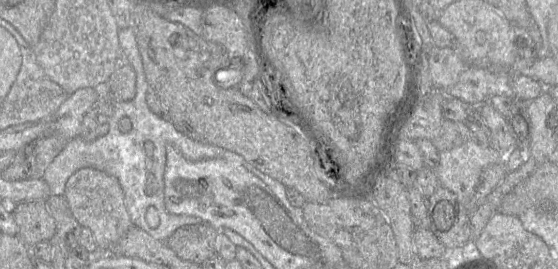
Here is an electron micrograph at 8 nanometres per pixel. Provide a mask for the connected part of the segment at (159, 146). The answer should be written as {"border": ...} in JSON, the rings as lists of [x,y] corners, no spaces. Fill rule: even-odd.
{"border":[[[129,26],[127,28],[122,28],[119,29],[118,32],[118,39],[119,39],[119,43],[120,43],[120,47],[122,50],[122,53],[126,56],[126,58],[128,59],[130,65],[133,67],[134,71],[129,67],[129,66],[125,66],[117,71],[114,71],[113,74],[110,76],[110,79],[107,81],[107,83],[105,84],[105,86],[100,89],[101,90],[101,99],[99,100],[99,110],[101,113],[105,113],[106,115],[108,115],[109,118],[109,124],[110,124],[110,129],[109,132],[102,136],[102,137],[98,137],[97,139],[95,139],[94,141],[85,141],[84,139],[82,139],[81,137],[76,137],[70,141],[68,141],[64,148],[60,151],[60,153],[56,156],[56,158],[54,159],[54,161],[50,164],[50,166],[45,170],[42,178],[43,180],[48,184],[49,188],[50,188],[50,194],[53,196],[63,196],[64,195],[64,191],[65,191],[65,186],[66,183],[68,181],[68,179],[78,170],[80,170],[81,168],[85,168],[85,167],[91,167],[91,168],[95,168],[99,171],[105,172],[106,174],[115,177],[124,192],[124,202],[125,202],[125,206],[126,209],[128,211],[128,214],[131,218],[131,221],[133,223],[134,226],[139,227],[140,229],[142,229],[143,231],[145,231],[146,233],[148,233],[150,236],[152,236],[154,239],[159,240],[161,242],[165,242],[167,241],[172,234],[179,228],[183,227],[183,226],[187,226],[187,225],[193,225],[193,224],[200,224],[203,221],[200,218],[194,217],[194,216],[188,216],[188,215],[174,215],[171,214],[167,211],[166,207],[165,207],[165,202],[164,202],[164,173],[165,173],[165,167],[166,167],[166,146],[168,144],[172,144],[174,145],[179,151],[180,153],[183,155],[183,157],[189,161],[201,161],[201,160],[205,160],[205,159],[223,159],[225,161],[228,161],[234,165],[241,165],[244,168],[247,169],[247,163],[252,166],[254,168],[254,166],[252,164],[250,164],[249,162],[247,162],[241,155],[223,149],[221,147],[215,146],[215,145],[211,145],[211,144],[207,144],[207,143],[203,143],[203,142],[199,142],[199,141],[195,141],[191,138],[189,138],[188,136],[184,135],[183,133],[181,133],[180,131],[178,131],[174,125],[168,123],[168,121],[163,120],[162,118],[160,118],[159,116],[157,116],[156,114],[154,114],[148,107],[147,105],[147,101],[146,101],[146,96],[148,91],[150,90],[150,87],[147,83],[146,77],[145,77],[145,73],[144,73],[144,69],[143,69],[143,64],[142,64],[142,59],[141,59],[141,55],[138,49],[138,45],[137,45],[137,40],[136,40],[136,35],[135,35],[135,30],[133,26]],[[122,118],[128,118],[131,122],[131,130],[127,133],[123,133],[120,131],[119,129],[119,123],[121,121]],[[148,181],[154,181],[154,194],[153,195],[147,195],[146,194],[146,187],[147,187],[147,182]]]}

